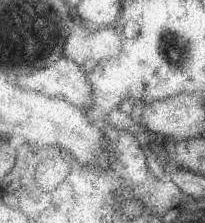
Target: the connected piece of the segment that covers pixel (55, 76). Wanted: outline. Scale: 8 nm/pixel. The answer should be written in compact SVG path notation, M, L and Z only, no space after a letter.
M64 57L44 71L36 71L30 77L22 77L20 83L26 85L28 89L44 91L52 97L66 99L88 110L95 104L93 85L88 77L89 75L84 73L84 69L76 61Z

